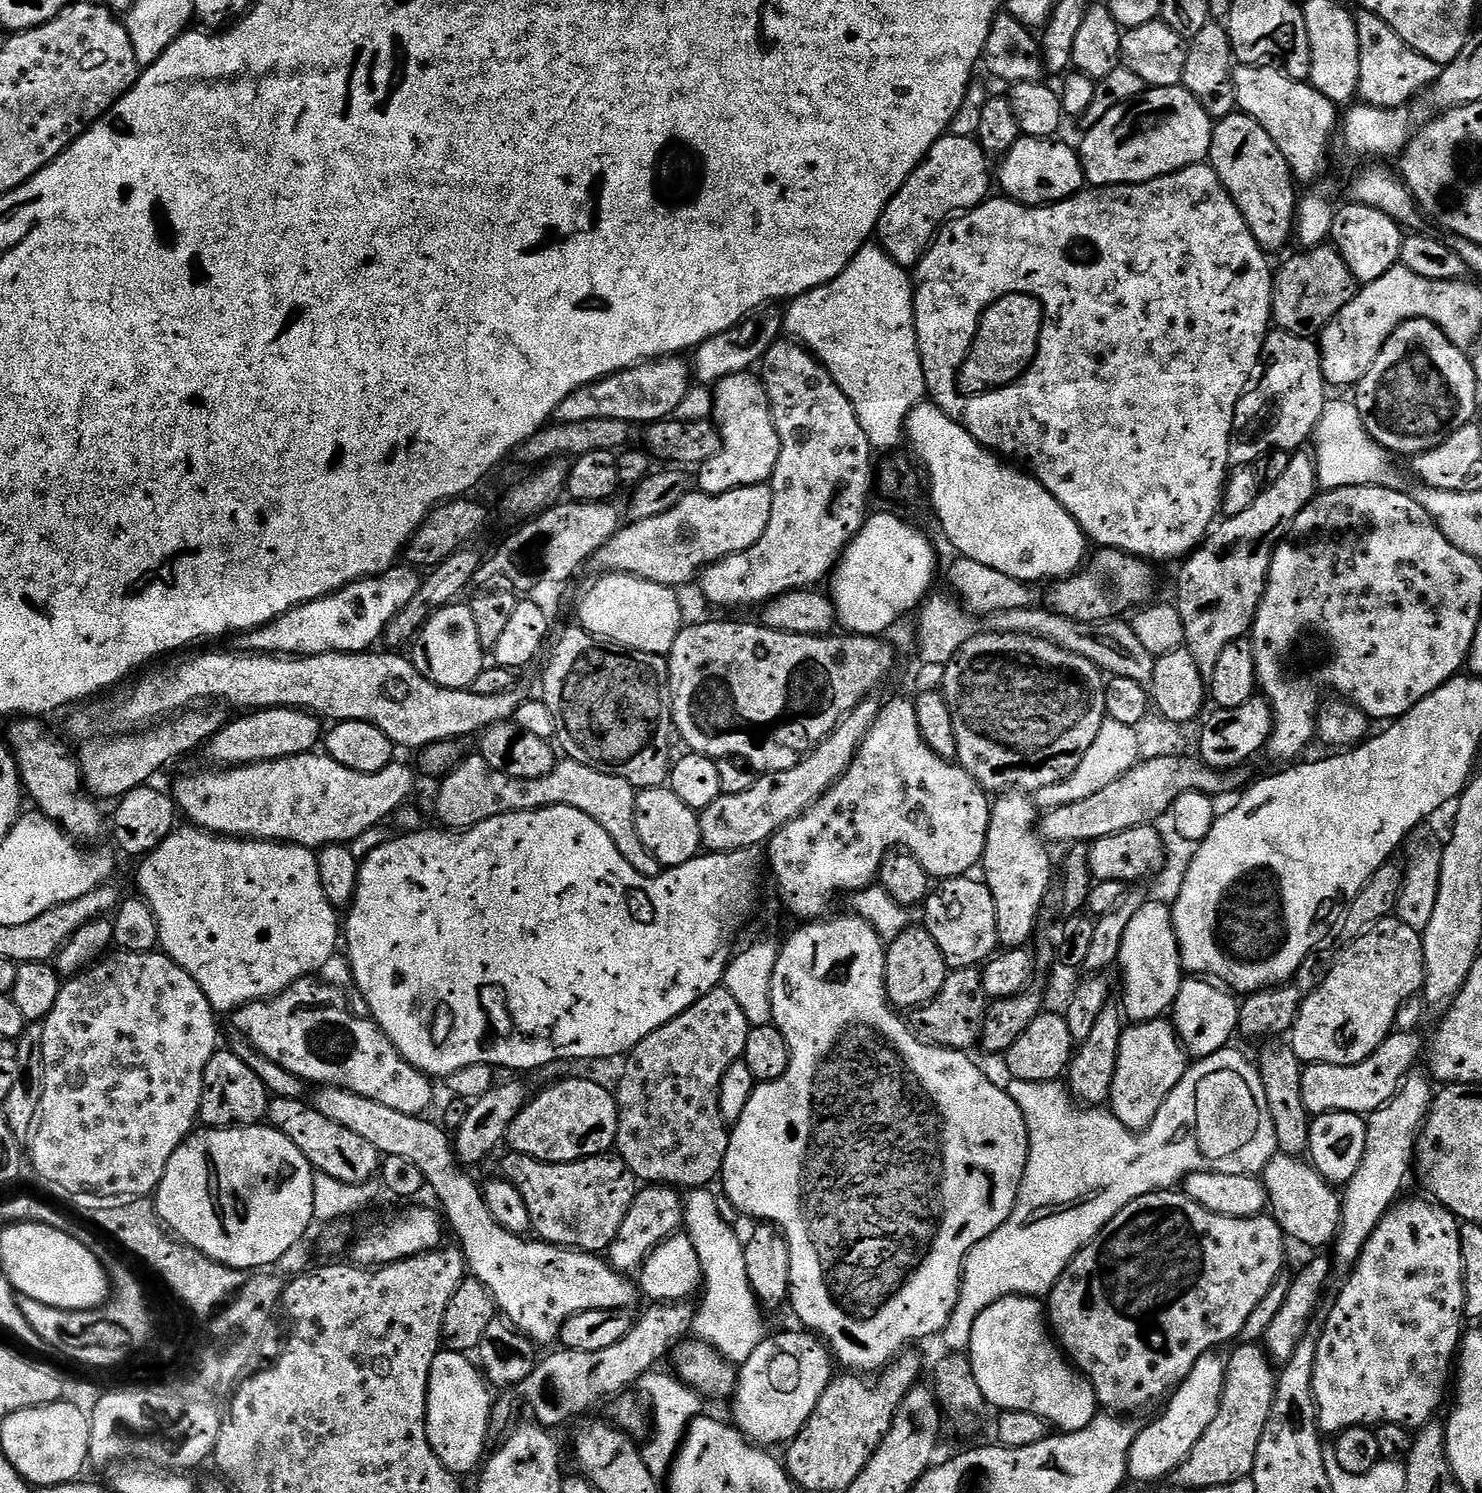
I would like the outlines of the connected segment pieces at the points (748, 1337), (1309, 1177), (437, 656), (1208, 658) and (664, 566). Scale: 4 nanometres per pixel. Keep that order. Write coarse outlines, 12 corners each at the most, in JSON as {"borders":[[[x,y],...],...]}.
{"borders":[[[711,1187],[684,1196],[704,1275],[692,1332],[739,1366],[764,1341],[741,1237]],[[1277,1151],[1262,1173],[1285,1237],[1324,1250],[1342,1196],[1307,1159]],[[453,602],[416,637],[416,669],[471,689],[486,667],[471,607]],[[1311,451],[1179,565],[1205,678],[1251,633],[1272,555],[1318,494]],[[768,484],[699,490],[596,552],[601,573],[681,586],[766,530]]]}

